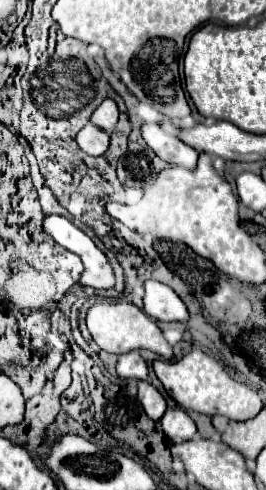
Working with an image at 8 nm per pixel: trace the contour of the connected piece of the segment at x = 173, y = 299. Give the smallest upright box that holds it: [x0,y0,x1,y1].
[144,280,188,322]

